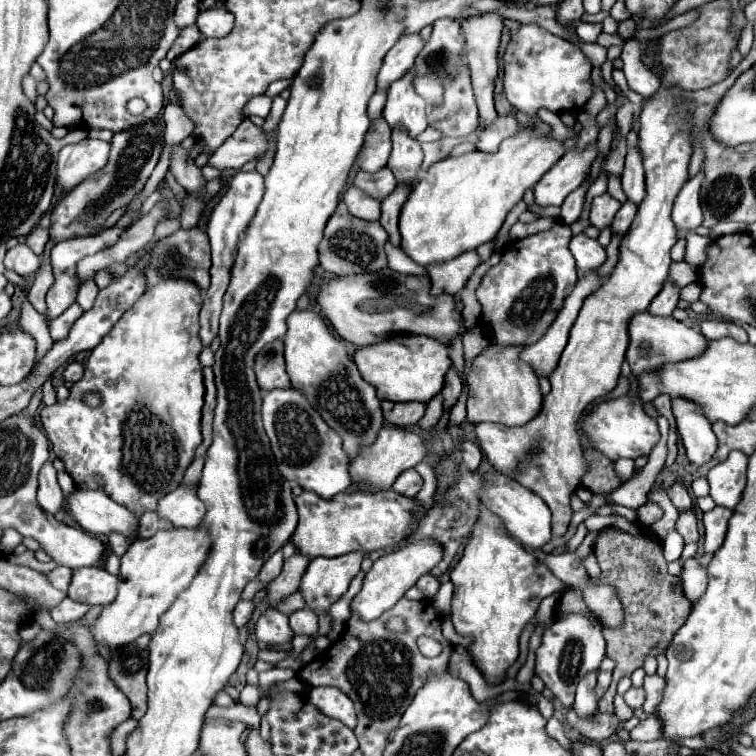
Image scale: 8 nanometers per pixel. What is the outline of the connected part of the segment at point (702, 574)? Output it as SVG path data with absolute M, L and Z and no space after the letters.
M694 558L686 560L684 564L684 572L682 572L682 588L684 588L684 596L696 604L698 598L706 592L706 584L708 584L708 574L706 568L698 566L698 562Z

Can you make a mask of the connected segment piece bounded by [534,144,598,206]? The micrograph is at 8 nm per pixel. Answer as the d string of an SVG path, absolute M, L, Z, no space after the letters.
M594 144L582 152L578 148L566 152L562 160L558 160L558 164L554 164L554 168L550 168L550 172L546 172L546 176L542 176L542 180L538 180L538 184L534 186L536 204L560 206L564 198L588 176L596 154L598 152Z

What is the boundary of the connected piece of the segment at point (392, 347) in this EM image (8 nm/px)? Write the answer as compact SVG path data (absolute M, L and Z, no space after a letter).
M398 334L380 344L358 348L352 358L362 378L376 388L378 398L392 402L430 402L442 390L446 372L452 368L446 344L416 334Z

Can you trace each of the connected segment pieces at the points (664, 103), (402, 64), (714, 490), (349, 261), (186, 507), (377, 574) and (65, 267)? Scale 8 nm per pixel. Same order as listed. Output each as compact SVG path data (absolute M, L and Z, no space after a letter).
M662 86L656 94L652 94L646 100L644 110L640 114L640 132L638 132L640 150L644 156L644 170L646 170L646 198L642 200L638 216L632 222L630 230L626 232L626 236L620 244L620 260L616 264L616 270L610 274L610 278L604 282L604 286L596 294L586 298L586 302L578 314L578 320L574 322L574 326L570 330L570 340L562 352L562 358L560 358L556 370L550 374L552 390L544 396L542 408L536 414L536 418L532 418L528 424L516 426L516 428L502 426L502 424L488 424L488 422L474 426L476 442L482 448L482 452L486 454L490 466L494 470L518 480L522 486L526 486L528 490L538 494L548 504L548 508L552 512L554 536L566 534L570 518L572 518L570 492L574 488L578 488L580 478L586 472L586 464L584 464L584 456L582 456L582 448L580 448L580 438L576 432L576 422L592 400L608 394L616 386L616 380L620 376L620 366L624 362L624 354L626 354L626 348L630 342L628 340L628 324L636 314L640 314L648 308L648 304L662 290L662 286L666 284L666 278L668 278L668 268L672 264L670 250L678 240L676 238L676 226L672 222L672 206L674 206L674 200L676 200L680 188L688 180L688 162L692 156L692 134L690 134L690 130L692 130L690 108L692 106L694 106L692 100L688 100L684 96L684 90L680 90L678 86Z
M410 34L410 36L402 36L384 56L382 68L378 72L378 80L376 80L376 90L384 92L390 88L390 84L398 78L402 78L406 74L408 68L412 68L414 58L418 56L418 52L422 50L422 40L418 34Z
M734 450L724 462L716 464L708 472L710 496L718 506L730 510L736 508L746 488L746 468L748 468L748 456L744 452Z
M340 202L324 228L324 238L318 248L320 266L334 276L352 276L352 274L382 270L386 266L386 254L384 254L386 240L388 240L388 234L382 228L382 224L366 222L350 216L346 204Z
M176 488L158 502L156 512L176 528L196 528L206 508L196 498L196 488Z
M434 540L412 542L412 544L406 544L390 554L384 554L366 572L364 582L362 582L362 590L352 598L350 610L354 614L358 614L360 620L376 620L382 612L392 608L404 596L404 592L408 588L412 588L422 574L428 574L440 560L442 560L442 548Z
M120 220L114 228L104 230L98 236L92 238L74 238L58 242L52 248L52 268L54 268L54 286L46 294L46 320L54 320L54 316L60 316L70 304L76 302L76 264L88 254L94 254L102 248L106 248L106 242L116 242L120 232L126 228L128 220Z

